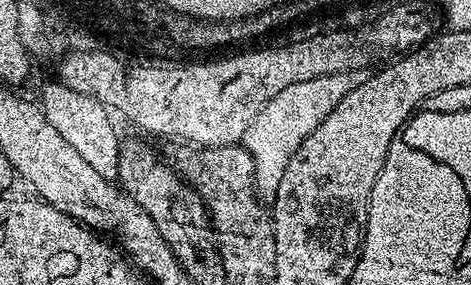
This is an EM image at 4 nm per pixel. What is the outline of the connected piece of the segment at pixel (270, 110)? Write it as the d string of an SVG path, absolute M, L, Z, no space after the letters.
M348 72L296 82L280 90L280 94L276 94L276 98L256 114L246 131L244 147L254 163L254 190L260 200L273 201L274 191L280 186L280 178L284 178L292 154L300 150L300 142L304 142L304 138L308 138L308 134L312 134L312 130L316 130L316 126L320 126L336 106L340 106L355 83L355 77Z

